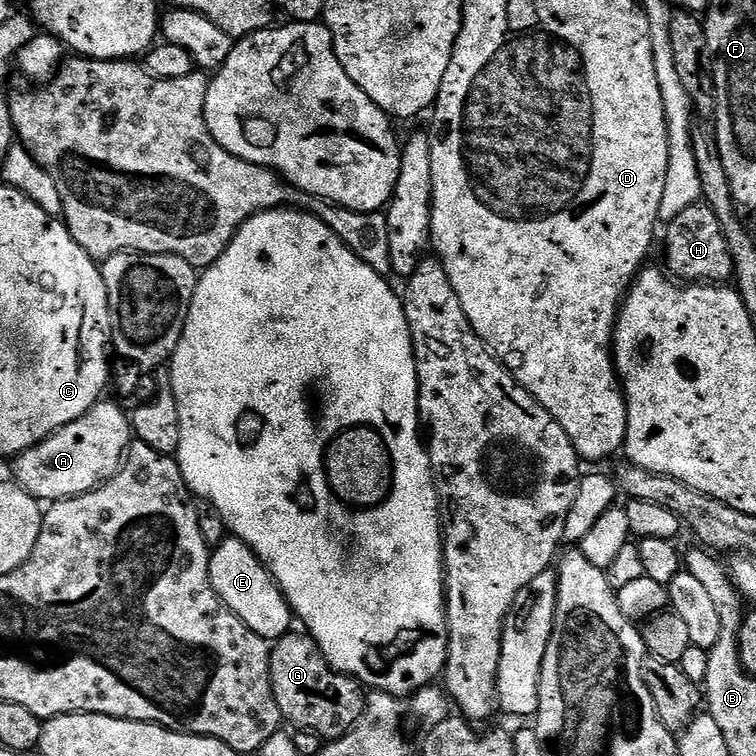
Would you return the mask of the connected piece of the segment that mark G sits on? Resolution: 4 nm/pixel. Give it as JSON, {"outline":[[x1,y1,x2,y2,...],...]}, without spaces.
{"outline":[[293,630,271,645,270,674,272,675,274,698,280,707,281,717,287,723,289,720,294,726,293,729,313,732,324,737,325,741,328,742,338,740,360,721,360,715,364,713,366,703,365,689,359,680,335,672,328,665,326,658,320,652,320,647,312,641,311,636,299,631]]}

